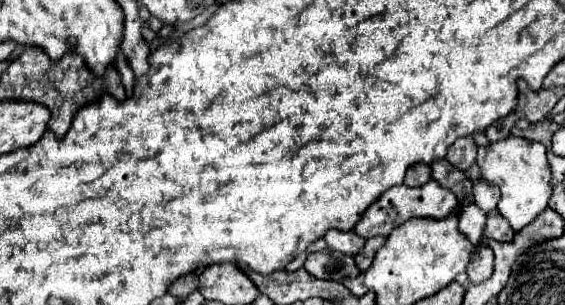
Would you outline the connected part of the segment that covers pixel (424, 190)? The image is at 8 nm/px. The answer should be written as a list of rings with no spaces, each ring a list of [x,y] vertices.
[[[429,180],[427,184],[419,186],[419,188],[411,188],[411,186],[395,186],[395,188],[389,188],[387,192],[381,194],[381,198],[377,202],[373,202],[365,214],[361,216],[361,220],[357,222],[355,226],[355,232],[361,236],[361,238],[371,238],[371,236],[389,236],[393,228],[401,226],[403,222],[411,220],[411,218],[431,218],[431,220],[443,220],[451,214],[455,214],[459,210],[459,198],[443,188],[439,182],[435,180]]]

